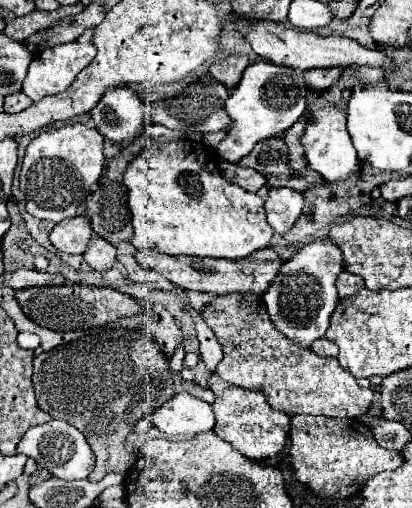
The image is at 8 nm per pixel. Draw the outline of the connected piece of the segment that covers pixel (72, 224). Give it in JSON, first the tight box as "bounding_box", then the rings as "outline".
{"bounding_box":[48,215,92,255],"outline":[[[78,215],[78,217],[72,217],[72,219],[60,221],[50,231],[48,239],[58,251],[78,255],[78,253],[84,253],[84,249],[88,247],[90,237],[92,237],[90,221],[86,217],[82,217],[82,215]]]}

